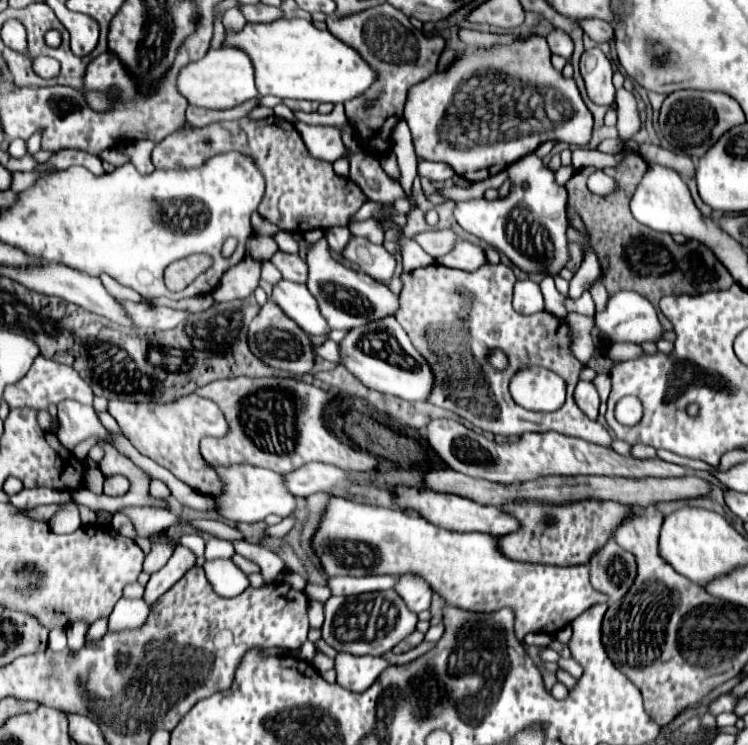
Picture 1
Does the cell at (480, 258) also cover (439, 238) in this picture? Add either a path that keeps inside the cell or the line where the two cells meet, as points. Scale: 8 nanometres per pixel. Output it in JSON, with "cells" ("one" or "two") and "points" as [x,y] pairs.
{"cells":"two","points":[[437,259],[443,257],[444,255],[447,255],[448,253],[451,253],[452,249],[457,245],[457,242],[461,240]]}

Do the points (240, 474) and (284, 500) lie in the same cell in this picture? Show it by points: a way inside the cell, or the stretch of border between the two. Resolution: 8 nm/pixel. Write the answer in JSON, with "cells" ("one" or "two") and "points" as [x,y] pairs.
{"cells":"one","points":[[245,492]]}

